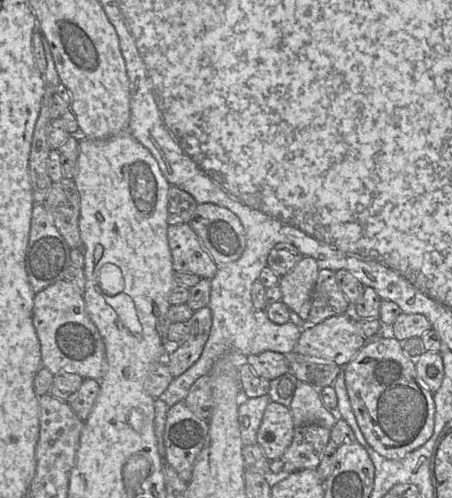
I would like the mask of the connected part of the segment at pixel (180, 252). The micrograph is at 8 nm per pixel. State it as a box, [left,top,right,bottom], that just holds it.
[167,223,218,280]

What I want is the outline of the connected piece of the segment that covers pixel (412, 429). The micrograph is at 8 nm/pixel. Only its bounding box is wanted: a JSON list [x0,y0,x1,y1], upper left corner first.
[344,337,435,459]

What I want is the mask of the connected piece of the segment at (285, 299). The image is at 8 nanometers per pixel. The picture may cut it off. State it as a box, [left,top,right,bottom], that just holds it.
[279,256,318,321]

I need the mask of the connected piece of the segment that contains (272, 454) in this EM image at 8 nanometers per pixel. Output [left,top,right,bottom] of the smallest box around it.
[257,402,294,461]

